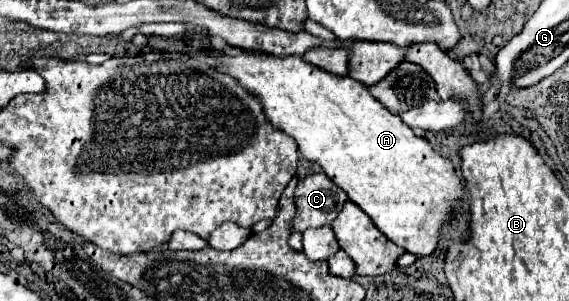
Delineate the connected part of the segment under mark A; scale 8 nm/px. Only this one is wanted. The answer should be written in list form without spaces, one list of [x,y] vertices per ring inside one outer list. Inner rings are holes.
[[[212,52],[210,58],[216,60],[220,72],[230,74],[246,90],[260,98],[266,118],[276,128],[292,136],[300,154],[312,162],[318,162],[326,176],[372,218],[374,226],[384,232],[388,240],[418,258],[430,256],[436,250],[444,218],[454,218],[458,200],[464,196],[460,178],[448,158],[434,152],[426,138],[418,136],[400,120],[400,116],[388,112],[376,98],[372,98],[364,84],[358,84],[348,76],[340,78],[328,74],[312,64],[306,64],[300,56],[276,58],[260,52],[228,56],[224,52]]]

